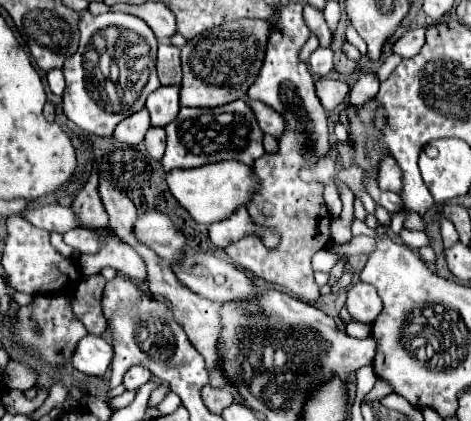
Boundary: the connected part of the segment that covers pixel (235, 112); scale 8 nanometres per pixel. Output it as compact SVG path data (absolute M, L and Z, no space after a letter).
M239 99L215 109L191 109L181 107L175 121L167 127L167 151L163 155L165 171L171 169L191 169L207 163L237 159L245 165L253 165L263 151L263 131L257 125L257 117L249 101Z

